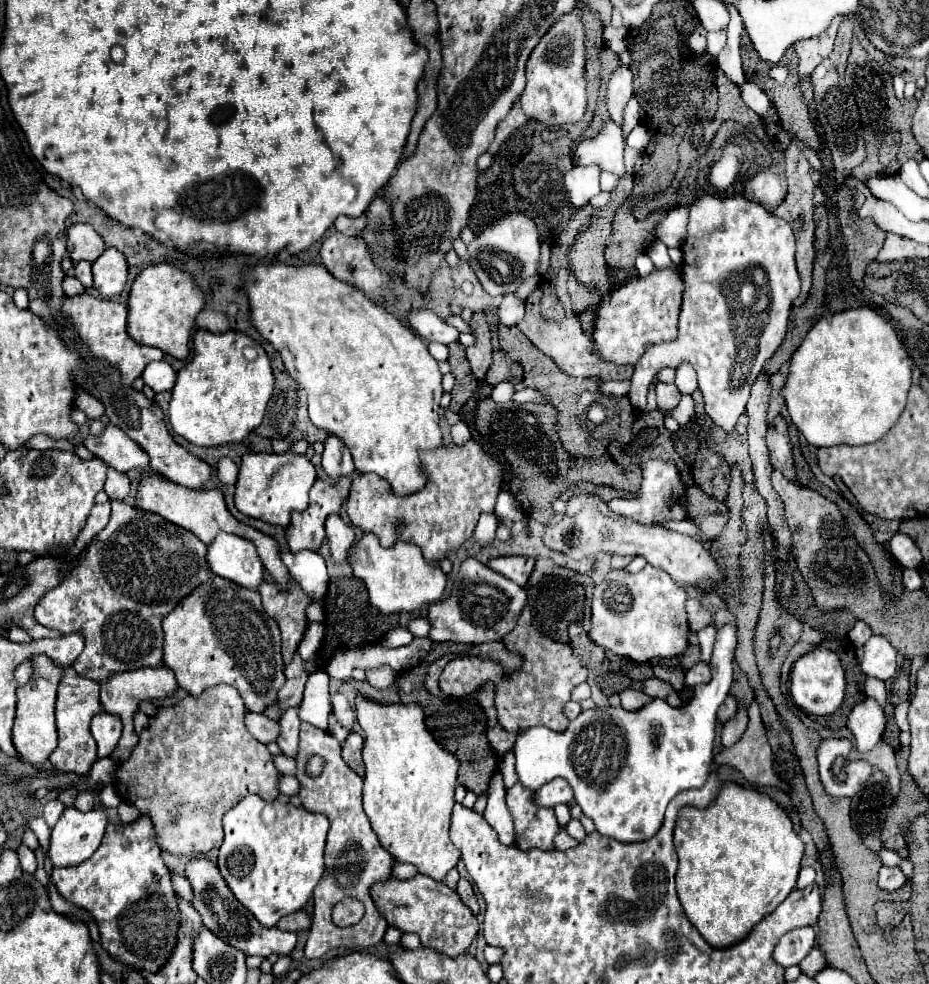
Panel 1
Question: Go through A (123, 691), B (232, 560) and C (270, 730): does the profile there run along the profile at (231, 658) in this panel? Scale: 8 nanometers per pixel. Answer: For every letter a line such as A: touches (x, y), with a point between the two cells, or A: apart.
A: touches (172, 672)
B: touches (236, 583)
C: touches (257, 712)

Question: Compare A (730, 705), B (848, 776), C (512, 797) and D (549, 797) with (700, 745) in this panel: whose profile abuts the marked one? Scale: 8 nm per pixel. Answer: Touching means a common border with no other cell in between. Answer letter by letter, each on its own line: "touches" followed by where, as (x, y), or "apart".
A: touches (718, 708)
B: apart
C: touches (525, 787)
D: touches (555, 778)

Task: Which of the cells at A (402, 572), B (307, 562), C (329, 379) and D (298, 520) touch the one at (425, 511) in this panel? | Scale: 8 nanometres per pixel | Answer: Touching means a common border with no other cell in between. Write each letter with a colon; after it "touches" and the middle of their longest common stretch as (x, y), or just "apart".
A: touches (402, 541)
B: apart
C: touches (420, 468)
D: touches (349, 491)

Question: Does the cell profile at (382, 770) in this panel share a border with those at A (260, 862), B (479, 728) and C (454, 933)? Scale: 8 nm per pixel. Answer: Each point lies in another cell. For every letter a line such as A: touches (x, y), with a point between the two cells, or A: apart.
A: apart
B: touches (434, 736)
C: touches (431, 877)

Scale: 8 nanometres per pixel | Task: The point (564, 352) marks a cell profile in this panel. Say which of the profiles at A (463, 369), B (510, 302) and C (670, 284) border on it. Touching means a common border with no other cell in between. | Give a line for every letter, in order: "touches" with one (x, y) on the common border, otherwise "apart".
A: apart
B: touches (524, 313)
C: touches (607, 360)

